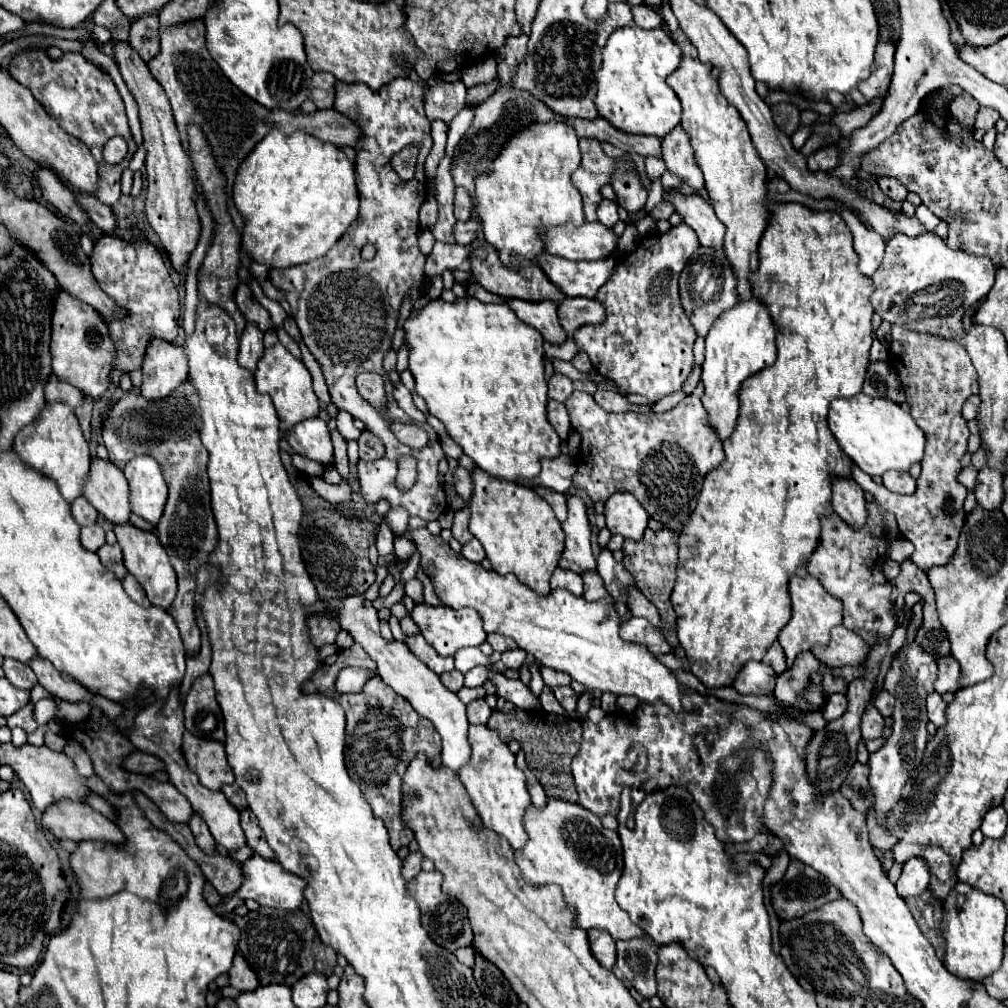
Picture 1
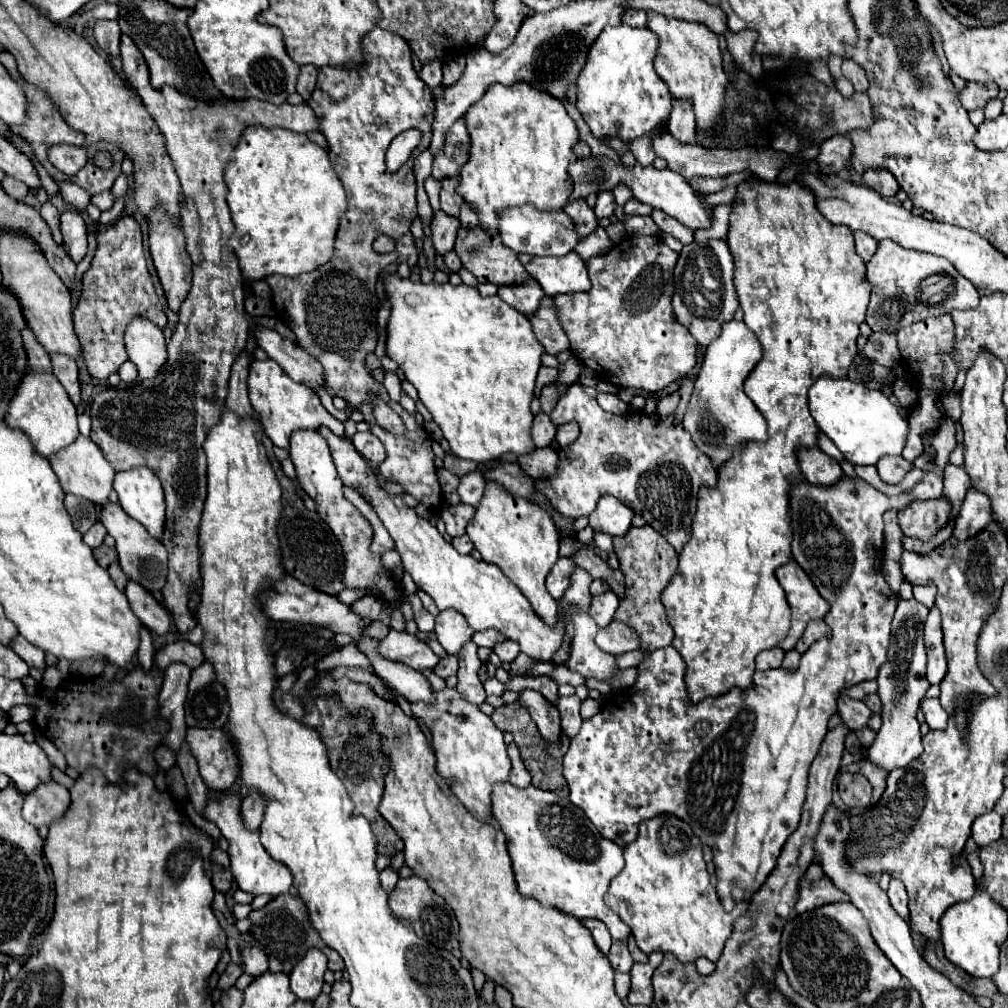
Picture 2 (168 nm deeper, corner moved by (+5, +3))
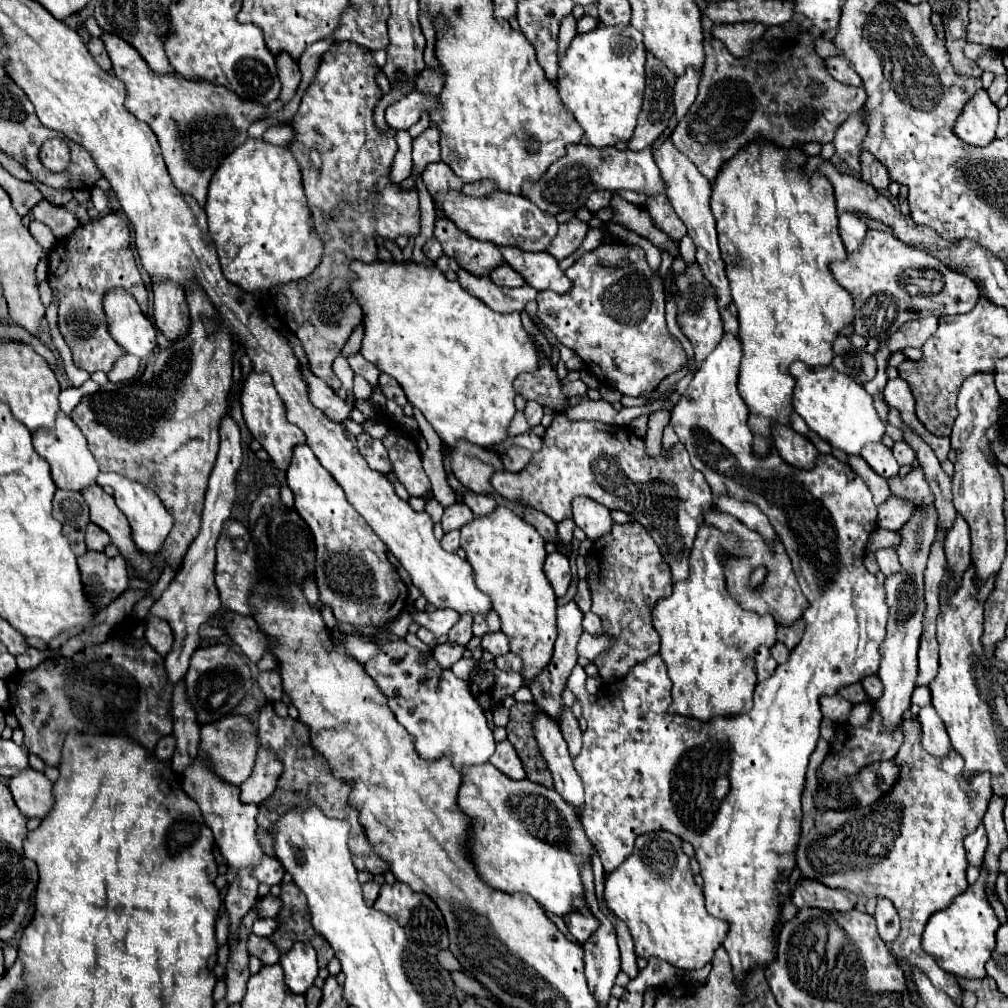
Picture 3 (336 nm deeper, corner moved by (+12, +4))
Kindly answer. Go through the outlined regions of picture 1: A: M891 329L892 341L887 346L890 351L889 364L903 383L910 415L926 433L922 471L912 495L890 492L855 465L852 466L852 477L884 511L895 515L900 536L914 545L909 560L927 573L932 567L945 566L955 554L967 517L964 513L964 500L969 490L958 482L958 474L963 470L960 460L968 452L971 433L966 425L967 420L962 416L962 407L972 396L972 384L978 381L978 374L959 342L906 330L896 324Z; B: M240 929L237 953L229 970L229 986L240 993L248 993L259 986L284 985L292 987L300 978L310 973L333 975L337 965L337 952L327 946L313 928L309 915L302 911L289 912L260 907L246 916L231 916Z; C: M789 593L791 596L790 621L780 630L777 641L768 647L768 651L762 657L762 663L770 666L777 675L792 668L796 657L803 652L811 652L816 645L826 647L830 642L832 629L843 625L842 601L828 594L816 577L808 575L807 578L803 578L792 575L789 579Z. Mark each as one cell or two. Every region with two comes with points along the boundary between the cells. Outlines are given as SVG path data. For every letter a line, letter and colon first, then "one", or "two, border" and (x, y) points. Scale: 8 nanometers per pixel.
A: one
B: two, border (237, 953), (240, 954), (253, 971), (259, 985)
C: two, border (777, 640), (781, 646), (787, 668)

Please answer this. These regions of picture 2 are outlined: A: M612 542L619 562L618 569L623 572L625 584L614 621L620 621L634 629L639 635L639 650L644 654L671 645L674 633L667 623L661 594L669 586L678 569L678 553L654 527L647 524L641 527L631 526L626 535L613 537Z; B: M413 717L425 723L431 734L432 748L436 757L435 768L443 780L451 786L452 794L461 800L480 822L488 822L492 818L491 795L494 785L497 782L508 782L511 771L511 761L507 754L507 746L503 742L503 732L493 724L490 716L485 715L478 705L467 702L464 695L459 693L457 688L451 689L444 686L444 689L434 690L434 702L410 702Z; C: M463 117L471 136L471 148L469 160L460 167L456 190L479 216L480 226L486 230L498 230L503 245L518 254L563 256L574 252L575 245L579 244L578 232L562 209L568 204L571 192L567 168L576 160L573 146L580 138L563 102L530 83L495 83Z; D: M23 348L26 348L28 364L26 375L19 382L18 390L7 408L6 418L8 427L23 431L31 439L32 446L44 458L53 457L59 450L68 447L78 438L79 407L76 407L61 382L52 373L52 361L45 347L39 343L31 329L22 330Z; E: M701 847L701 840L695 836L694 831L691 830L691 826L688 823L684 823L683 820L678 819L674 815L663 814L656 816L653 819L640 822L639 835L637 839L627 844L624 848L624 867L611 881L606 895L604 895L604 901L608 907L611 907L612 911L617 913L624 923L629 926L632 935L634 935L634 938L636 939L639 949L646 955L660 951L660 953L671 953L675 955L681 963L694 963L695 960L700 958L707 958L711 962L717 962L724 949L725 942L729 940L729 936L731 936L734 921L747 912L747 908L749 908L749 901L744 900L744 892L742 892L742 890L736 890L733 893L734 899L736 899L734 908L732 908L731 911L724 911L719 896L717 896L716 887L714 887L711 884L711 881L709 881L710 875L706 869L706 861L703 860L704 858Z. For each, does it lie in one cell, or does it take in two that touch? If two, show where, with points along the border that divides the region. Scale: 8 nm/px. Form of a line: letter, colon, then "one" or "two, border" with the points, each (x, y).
A: one
B: one
C: two, border (561, 210), (537, 209), (531, 204), (508, 206), (497, 215), (496, 229)
D: two, border (27, 364), (37, 372), (51, 372)
E: one

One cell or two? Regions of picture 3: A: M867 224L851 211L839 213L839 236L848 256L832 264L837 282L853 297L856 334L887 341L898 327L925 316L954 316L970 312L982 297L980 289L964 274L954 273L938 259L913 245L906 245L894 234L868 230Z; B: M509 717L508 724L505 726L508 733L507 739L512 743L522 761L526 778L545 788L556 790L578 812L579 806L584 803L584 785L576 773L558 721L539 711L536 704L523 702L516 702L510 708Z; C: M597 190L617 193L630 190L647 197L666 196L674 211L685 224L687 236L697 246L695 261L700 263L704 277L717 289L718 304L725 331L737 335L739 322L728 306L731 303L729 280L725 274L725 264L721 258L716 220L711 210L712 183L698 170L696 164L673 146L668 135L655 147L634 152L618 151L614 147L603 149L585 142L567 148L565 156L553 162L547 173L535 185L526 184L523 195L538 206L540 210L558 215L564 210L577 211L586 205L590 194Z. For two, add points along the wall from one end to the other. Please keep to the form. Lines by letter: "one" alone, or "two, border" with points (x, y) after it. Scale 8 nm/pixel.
A: two, border (868, 230), (859, 248), (848, 253)
B: two, border (538, 710), (531, 722), (533, 736), (547, 765), (547, 770), (552, 778), (553, 788)
C: two, border (652, 148), (653, 160), (666, 183), (666, 195)

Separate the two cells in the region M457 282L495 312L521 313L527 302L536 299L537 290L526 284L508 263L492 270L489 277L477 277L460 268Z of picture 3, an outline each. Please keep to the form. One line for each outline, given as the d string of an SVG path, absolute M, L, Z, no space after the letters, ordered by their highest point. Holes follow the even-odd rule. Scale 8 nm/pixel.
M508 263L492 270L489 278L497 286L505 286L507 288L519 288L519 286L526 284L522 275L518 274Z
M460 268L456 271L457 282L470 294L482 300L495 312L521 313L527 302L536 299L537 290L524 284L519 288L497 286L489 277L477 277Z

